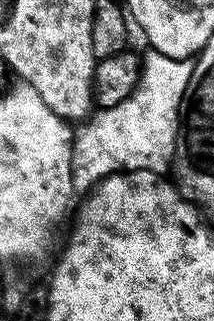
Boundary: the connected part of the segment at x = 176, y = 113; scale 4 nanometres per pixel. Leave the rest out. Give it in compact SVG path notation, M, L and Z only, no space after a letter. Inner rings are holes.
M149 48L147 52L142 57L140 82L136 84L136 90L122 103L93 112L79 126L81 129L75 130L72 172L79 184L81 181L92 187L114 173L137 169L164 175L171 165L173 168L178 134L182 128L180 105L196 62L190 57L167 57L154 48Z

